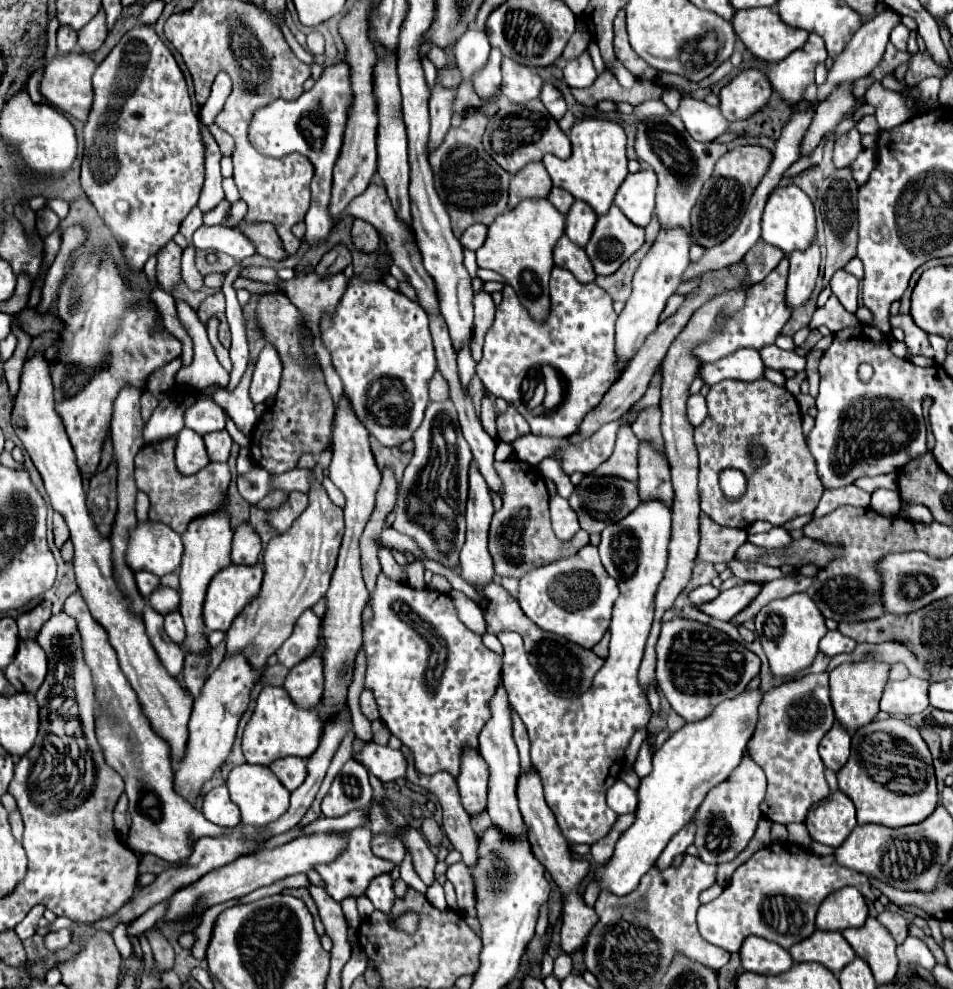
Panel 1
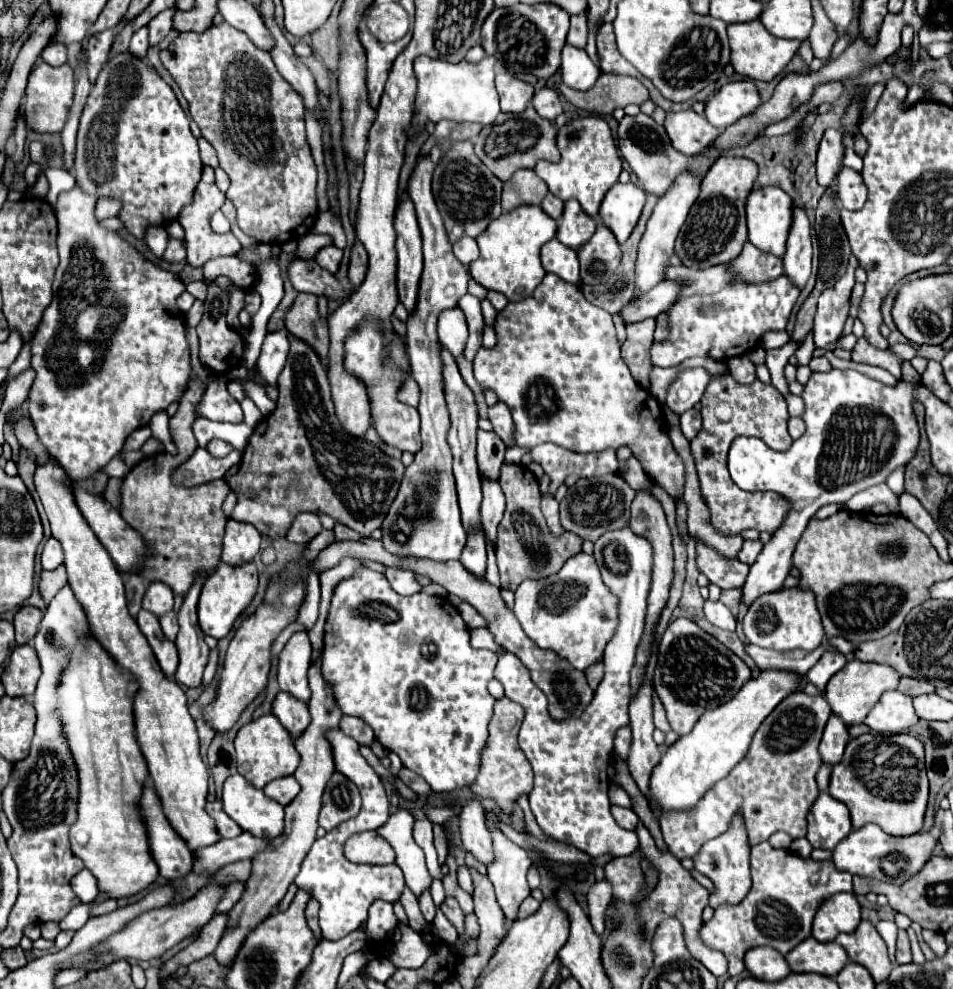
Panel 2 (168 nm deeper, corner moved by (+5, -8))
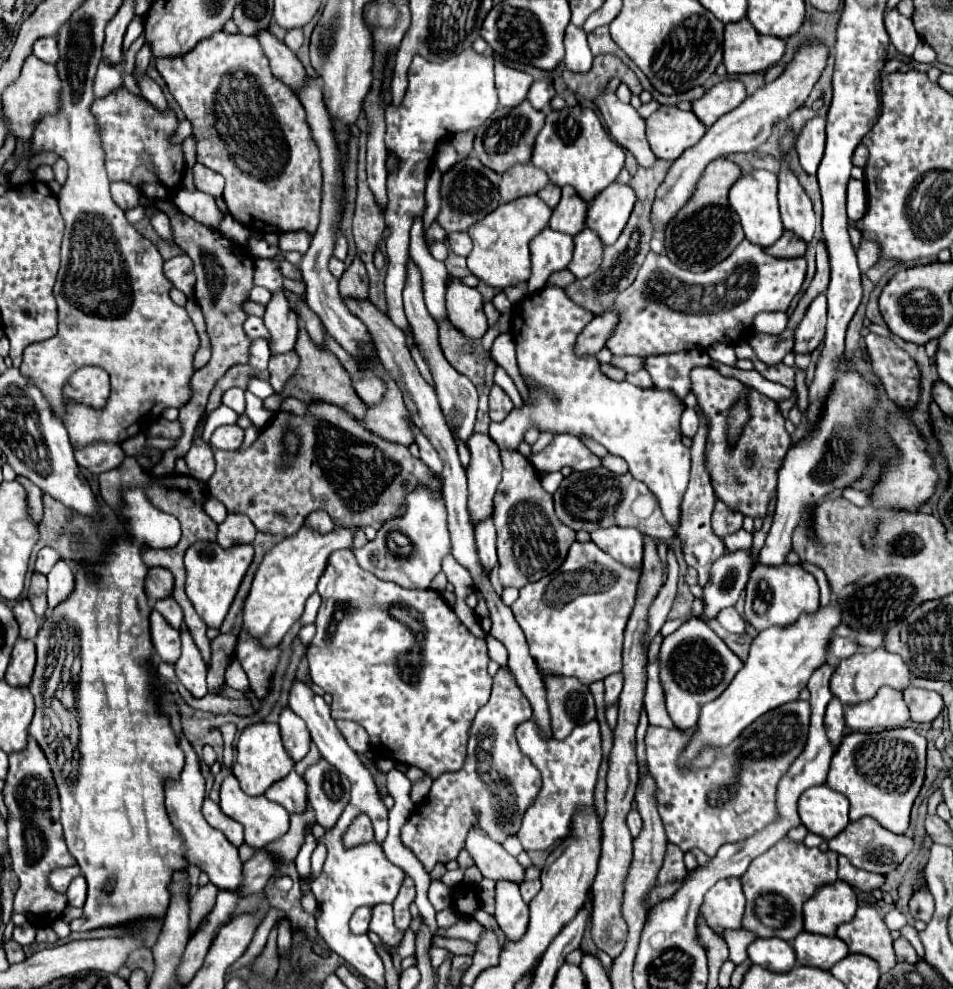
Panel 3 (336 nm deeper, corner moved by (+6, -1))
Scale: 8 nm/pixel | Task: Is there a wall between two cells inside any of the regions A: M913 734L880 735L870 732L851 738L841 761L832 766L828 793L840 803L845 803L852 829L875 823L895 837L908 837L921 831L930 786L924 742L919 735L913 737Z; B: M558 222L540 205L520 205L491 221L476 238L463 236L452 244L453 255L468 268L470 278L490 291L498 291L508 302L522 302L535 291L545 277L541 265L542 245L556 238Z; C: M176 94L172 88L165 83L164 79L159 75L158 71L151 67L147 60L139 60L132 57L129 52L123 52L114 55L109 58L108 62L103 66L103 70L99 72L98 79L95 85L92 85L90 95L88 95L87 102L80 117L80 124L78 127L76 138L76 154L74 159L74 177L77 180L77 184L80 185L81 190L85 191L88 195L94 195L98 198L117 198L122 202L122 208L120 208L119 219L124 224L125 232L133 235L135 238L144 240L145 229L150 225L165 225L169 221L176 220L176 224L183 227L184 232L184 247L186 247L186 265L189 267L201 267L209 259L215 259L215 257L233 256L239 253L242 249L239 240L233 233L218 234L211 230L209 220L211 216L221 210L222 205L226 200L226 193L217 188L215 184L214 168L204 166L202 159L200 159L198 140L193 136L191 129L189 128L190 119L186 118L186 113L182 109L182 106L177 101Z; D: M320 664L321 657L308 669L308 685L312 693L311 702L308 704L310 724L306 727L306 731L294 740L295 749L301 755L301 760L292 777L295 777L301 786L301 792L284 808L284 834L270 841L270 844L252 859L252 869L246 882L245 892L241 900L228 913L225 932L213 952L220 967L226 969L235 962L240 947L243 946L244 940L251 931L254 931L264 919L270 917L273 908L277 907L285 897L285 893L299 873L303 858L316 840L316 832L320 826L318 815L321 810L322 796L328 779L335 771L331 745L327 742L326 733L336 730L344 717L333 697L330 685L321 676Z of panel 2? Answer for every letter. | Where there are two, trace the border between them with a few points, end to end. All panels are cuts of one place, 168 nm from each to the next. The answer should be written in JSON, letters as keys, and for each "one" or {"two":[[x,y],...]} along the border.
{"A":"one","B":{"two":[[475,238],[474,241],[479,253],[476,259],[466,266]]},"C":{"two":[[204,166],[201,169],[200,179],[194,187],[192,199],[178,212],[176,220]]},"D":"one"}

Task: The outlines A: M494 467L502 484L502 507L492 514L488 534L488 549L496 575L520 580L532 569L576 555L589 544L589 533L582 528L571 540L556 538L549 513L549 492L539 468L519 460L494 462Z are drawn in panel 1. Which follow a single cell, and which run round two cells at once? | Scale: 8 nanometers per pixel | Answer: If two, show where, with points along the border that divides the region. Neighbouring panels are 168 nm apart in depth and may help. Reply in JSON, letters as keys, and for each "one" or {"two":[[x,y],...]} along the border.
{"A":"one"}

